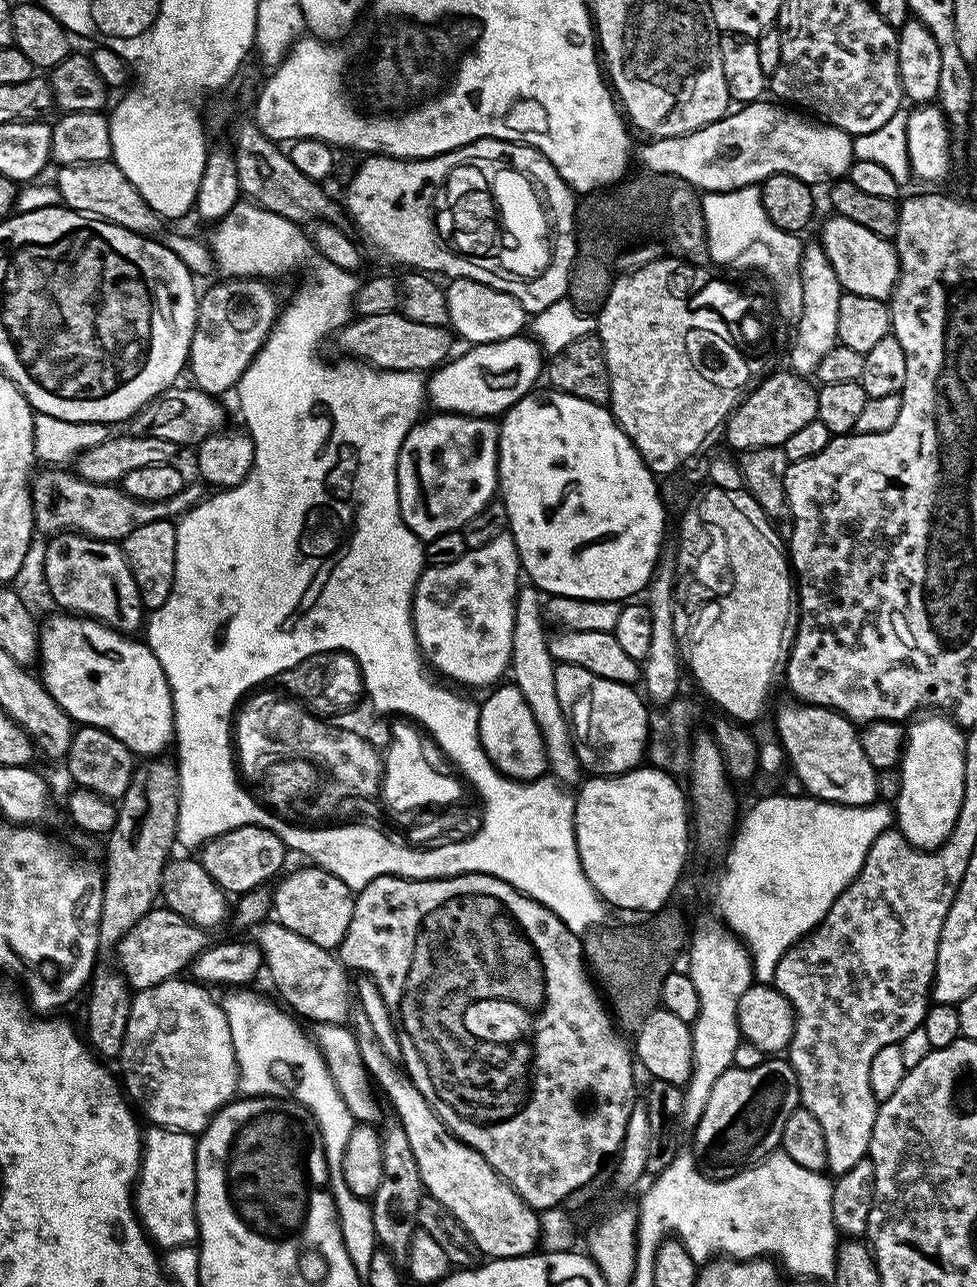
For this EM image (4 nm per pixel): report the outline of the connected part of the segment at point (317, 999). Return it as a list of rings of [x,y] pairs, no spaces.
[[[264,922],[259,925],[258,931],[266,972],[272,975],[272,984],[281,996],[279,999],[297,1017],[305,1016],[315,1025],[344,1024],[353,1011],[354,996],[350,991],[350,980],[348,984],[349,973],[339,959],[329,949],[306,942],[302,934],[294,934],[294,930],[286,930],[286,926],[281,924]]]

